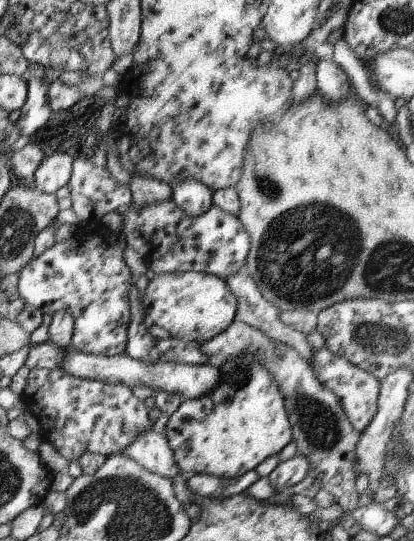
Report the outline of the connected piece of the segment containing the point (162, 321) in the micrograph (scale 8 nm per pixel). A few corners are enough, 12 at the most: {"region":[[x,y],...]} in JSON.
{"region":[[210,273],[148,281],[147,325],[191,344],[234,320],[236,299]]}

